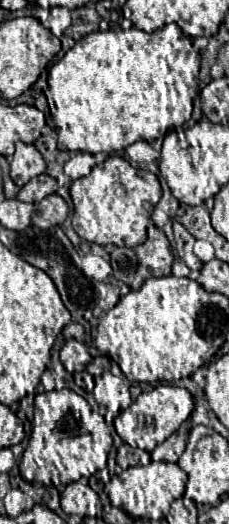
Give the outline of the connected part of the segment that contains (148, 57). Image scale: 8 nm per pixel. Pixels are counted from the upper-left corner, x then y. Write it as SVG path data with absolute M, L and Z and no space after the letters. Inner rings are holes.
M174 23L154 31L154 33L144 33L136 27L124 31L98 31L98 33L90 33L84 39L80 39L58 63L54 63L48 73L48 88L45 91L48 107L55 123L55 131L58 133L58 149L60 151L84 151L84 153L114 153L114 151L122 151L128 145L136 143L136 141L148 141L152 143L158 137L164 137L168 129L172 127L180 127L184 125L190 115L192 115L192 101L198 95L198 71L200 71L200 57L198 53L192 49L192 41L182 33L182 29Z

